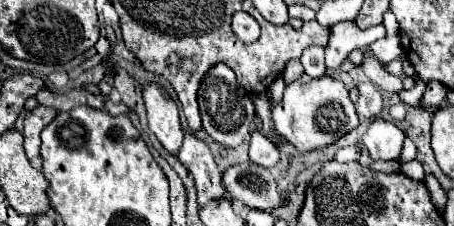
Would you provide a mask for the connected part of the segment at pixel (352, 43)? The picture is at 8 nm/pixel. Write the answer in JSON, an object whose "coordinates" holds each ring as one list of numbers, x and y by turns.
{"coordinates":[[339,22,331,28,331,38,325,48,325,62,329,70,337,70,341,62,353,50,363,50,371,42,385,38,385,26,373,26,369,30,359,30,355,22]]}

